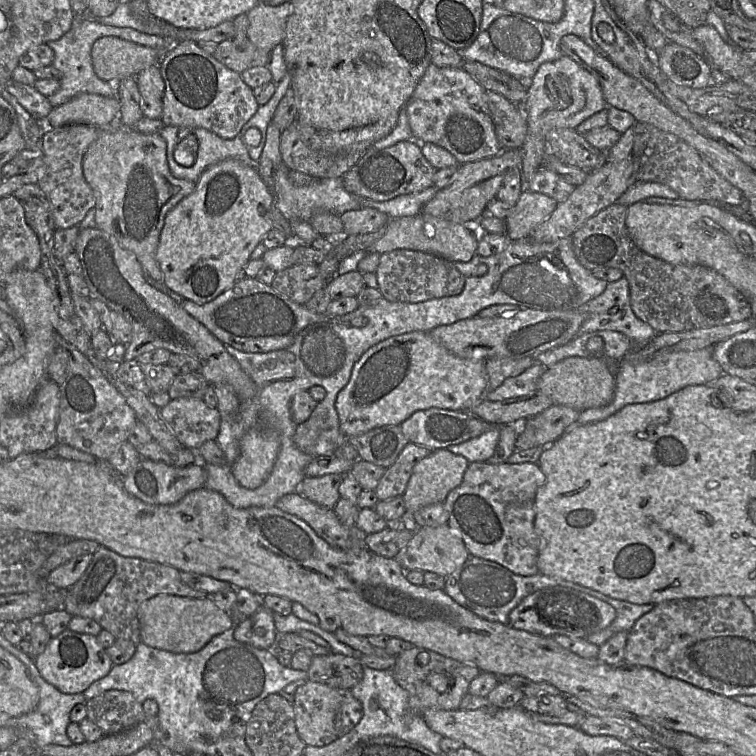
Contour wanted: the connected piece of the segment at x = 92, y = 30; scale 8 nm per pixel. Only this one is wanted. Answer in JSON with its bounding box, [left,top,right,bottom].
[46,15,180,107]

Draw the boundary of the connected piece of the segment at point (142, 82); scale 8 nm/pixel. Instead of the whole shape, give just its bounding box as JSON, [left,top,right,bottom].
[135,65,164,119]

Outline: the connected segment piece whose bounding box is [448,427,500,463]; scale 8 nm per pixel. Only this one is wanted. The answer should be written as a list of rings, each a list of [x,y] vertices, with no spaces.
[[[493,427],[476,438],[451,445],[448,449],[454,454],[465,457],[470,463],[484,462],[494,454],[499,439],[500,430],[498,427]]]

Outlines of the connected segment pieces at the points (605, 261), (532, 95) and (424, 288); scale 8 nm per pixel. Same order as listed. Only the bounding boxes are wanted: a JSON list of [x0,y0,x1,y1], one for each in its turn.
[[571,203,754,334],[519,55,608,190],[375,249,465,303]]

